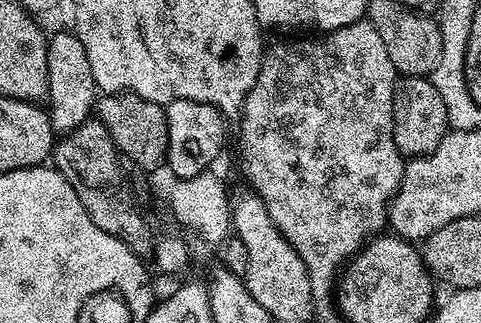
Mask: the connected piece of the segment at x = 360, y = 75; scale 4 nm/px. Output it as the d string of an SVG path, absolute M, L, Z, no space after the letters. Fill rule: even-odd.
M359 21L347 27L337 27L334 31L325 32L328 41L321 43L318 40L318 49L314 45L314 59L320 61L316 63L314 71L310 69L312 65L306 65L304 61L308 59L308 51L304 49L308 45L296 45L296 37L285 43L274 43L265 48L262 53L262 68L258 74L258 79L252 85L252 89L246 95L242 103L242 110L238 123L238 163L242 166L242 175L250 182L249 190L258 195L268 209L268 217L280 229L280 233L296 249L298 256L304 261L306 272L310 275L310 284L315 296L322 297L330 291L330 282L335 282L336 276L343 270L344 264L354 258L359 247L363 247L367 239L374 238L387 226L388 208L390 200L398 191L398 186L402 180L402 168L404 166L404 156L396 149L394 140L394 118L392 117L392 101L394 100L394 84L396 82L396 72L392 61L388 57L388 49L384 49L384 41L380 38L380 33L368 21Z

